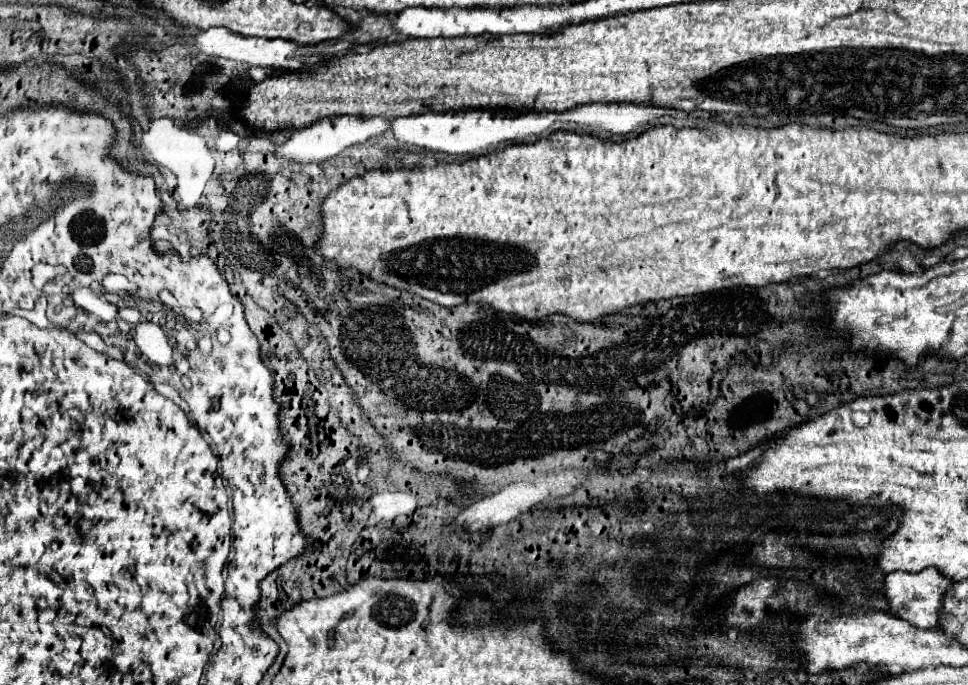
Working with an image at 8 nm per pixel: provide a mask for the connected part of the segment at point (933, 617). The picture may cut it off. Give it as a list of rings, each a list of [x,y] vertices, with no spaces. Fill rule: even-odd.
[[[926,567],[924,571],[906,573],[906,571],[894,571],[886,577],[886,597],[894,611],[898,611],[898,617],[906,619],[908,623],[920,627],[920,629],[934,629],[938,625],[938,615],[942,609],[942,599],[948,587],[952,587],[952,579],[940,573],[936,567]]]

